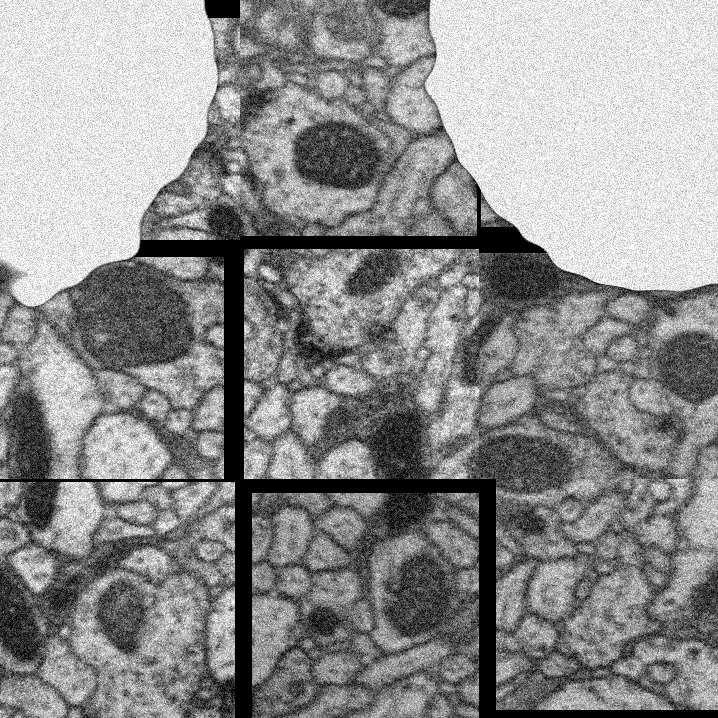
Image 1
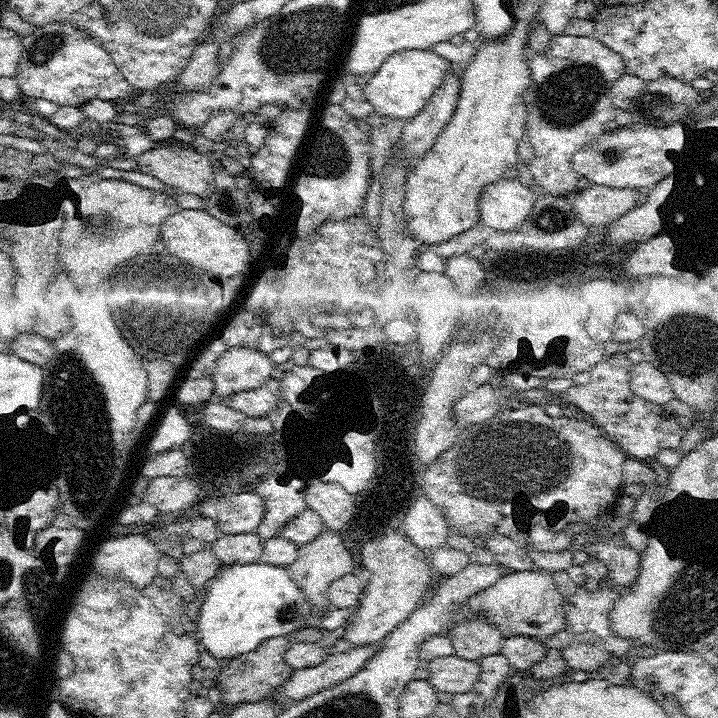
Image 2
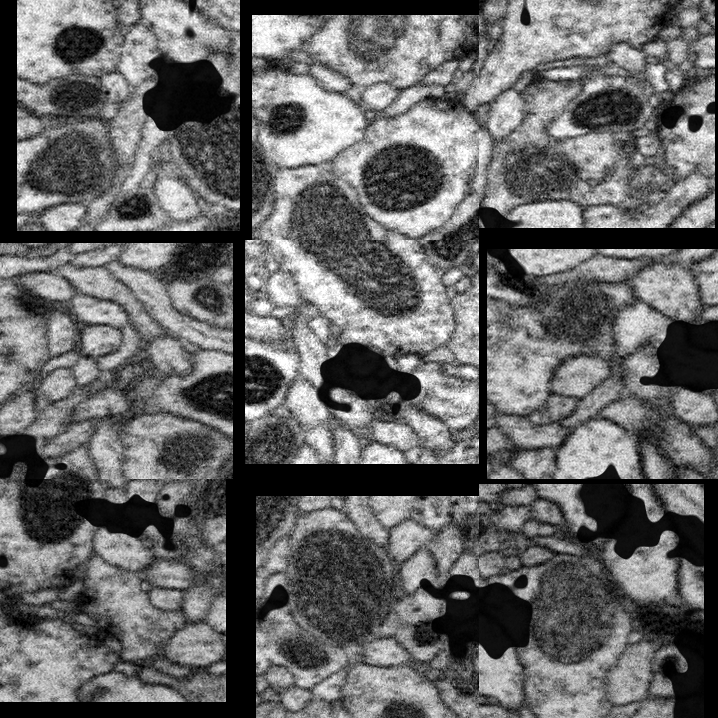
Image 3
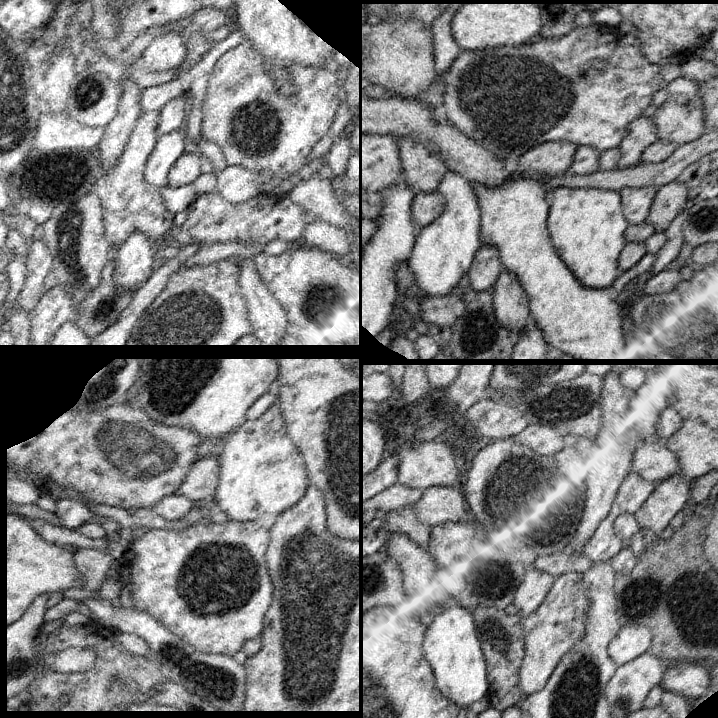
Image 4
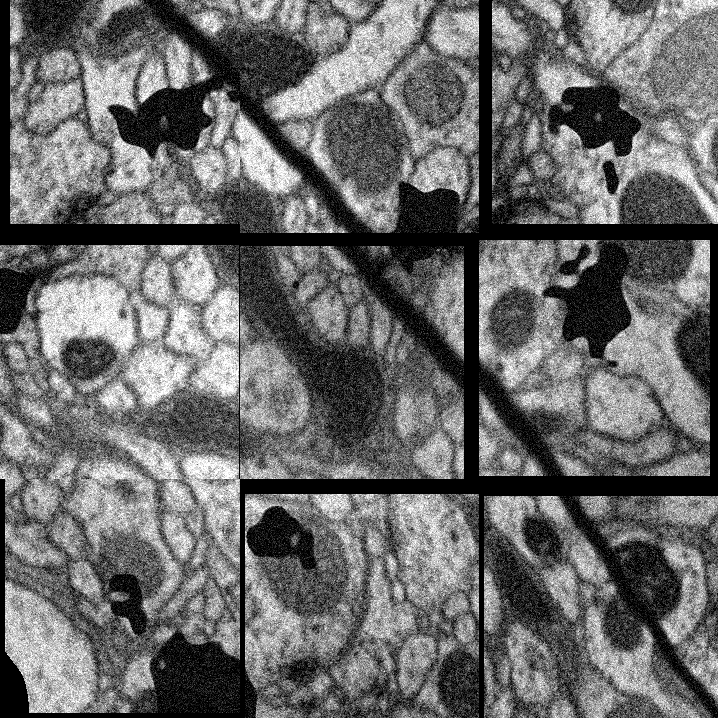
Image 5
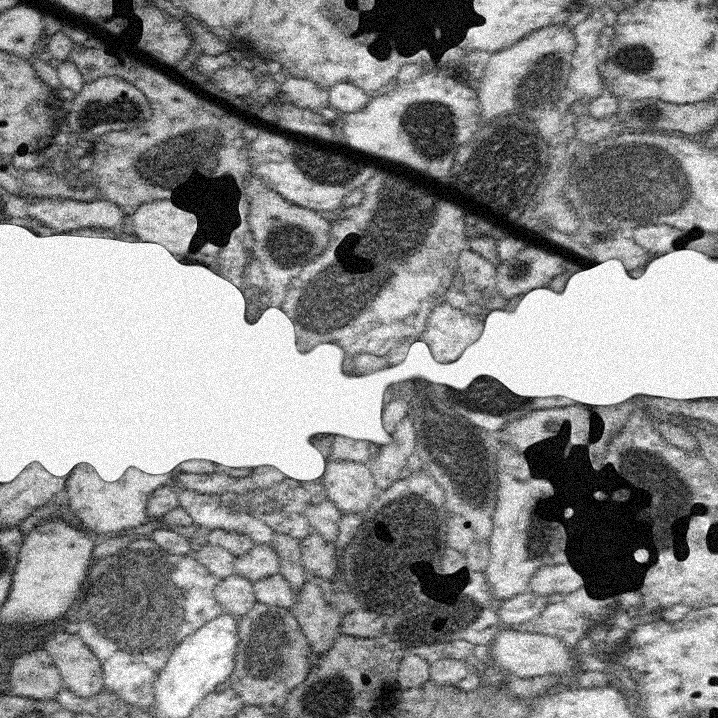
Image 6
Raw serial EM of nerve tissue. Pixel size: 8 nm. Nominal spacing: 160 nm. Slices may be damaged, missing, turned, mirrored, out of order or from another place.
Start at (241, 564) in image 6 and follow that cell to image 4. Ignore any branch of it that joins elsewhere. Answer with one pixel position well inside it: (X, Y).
(417, 565)

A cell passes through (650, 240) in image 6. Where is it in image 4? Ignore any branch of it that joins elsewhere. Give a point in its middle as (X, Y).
(164, 53)

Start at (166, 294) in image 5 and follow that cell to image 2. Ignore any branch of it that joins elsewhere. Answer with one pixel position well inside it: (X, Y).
(241, 549)

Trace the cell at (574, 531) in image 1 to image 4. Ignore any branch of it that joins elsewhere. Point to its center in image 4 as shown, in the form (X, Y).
(267, 316)

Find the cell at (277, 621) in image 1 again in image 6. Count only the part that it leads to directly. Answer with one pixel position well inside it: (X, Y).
(206, 660)

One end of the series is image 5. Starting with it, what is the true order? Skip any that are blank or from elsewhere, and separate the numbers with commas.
5, 2, 1, 4, 3, 6

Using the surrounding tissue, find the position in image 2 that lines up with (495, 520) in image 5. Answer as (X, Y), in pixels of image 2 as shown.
(508, 267)

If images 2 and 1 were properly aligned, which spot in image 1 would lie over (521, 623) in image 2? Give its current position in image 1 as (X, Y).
(539, 618)

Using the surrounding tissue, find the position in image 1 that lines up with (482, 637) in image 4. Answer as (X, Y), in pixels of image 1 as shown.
(274, 657)

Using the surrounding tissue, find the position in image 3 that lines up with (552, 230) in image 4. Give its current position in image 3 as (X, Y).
(622, 439)

